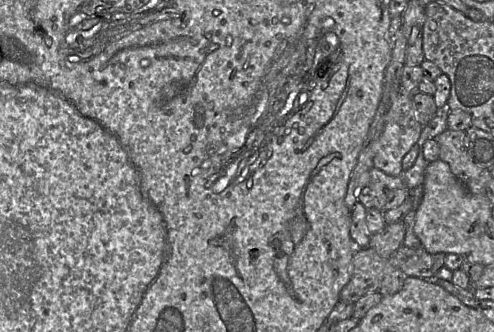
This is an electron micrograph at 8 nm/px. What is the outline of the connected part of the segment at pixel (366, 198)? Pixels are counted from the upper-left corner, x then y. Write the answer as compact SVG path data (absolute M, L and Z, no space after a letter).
M376 167L369 174L370 180L359 189L357 198L366 209L376 208L384 212L384 206L393 197L393 192L406 187L403 176L390 176Z

